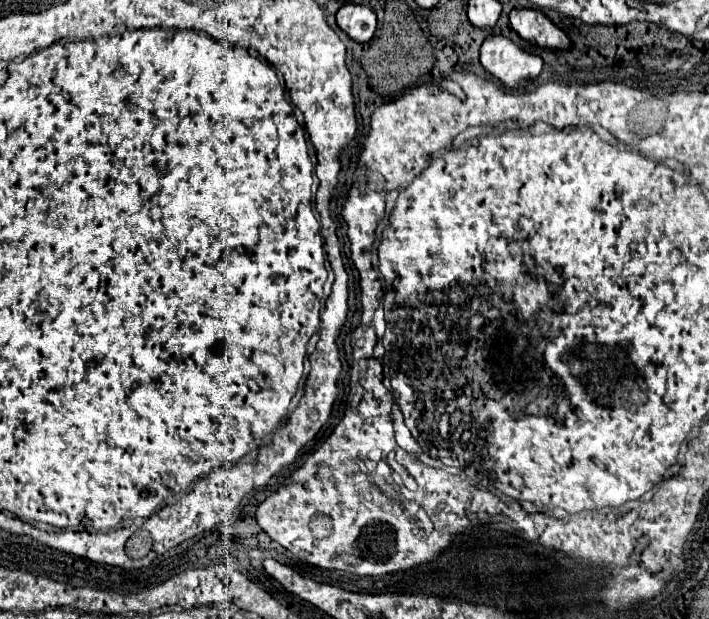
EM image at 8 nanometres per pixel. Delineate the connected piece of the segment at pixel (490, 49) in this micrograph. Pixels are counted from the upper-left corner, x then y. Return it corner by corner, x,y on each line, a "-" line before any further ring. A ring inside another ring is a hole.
497,34
485,38
481,46
481,64
507,88
521,88
529,84
543,68
541,56
529,54
511,38

